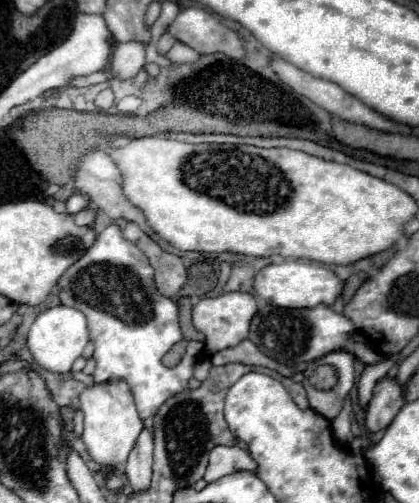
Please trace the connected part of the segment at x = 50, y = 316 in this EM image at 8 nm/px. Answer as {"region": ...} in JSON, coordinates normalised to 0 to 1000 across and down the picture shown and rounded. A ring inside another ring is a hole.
{"region":[[[153,604],[105,616],[67,656],[67,692],[81,716],[100,732],[124,736],[124,740],[167,740],[177,716],[196,704],[205,680],[210,680],[210,648],[205,648],[200,624]]]}

